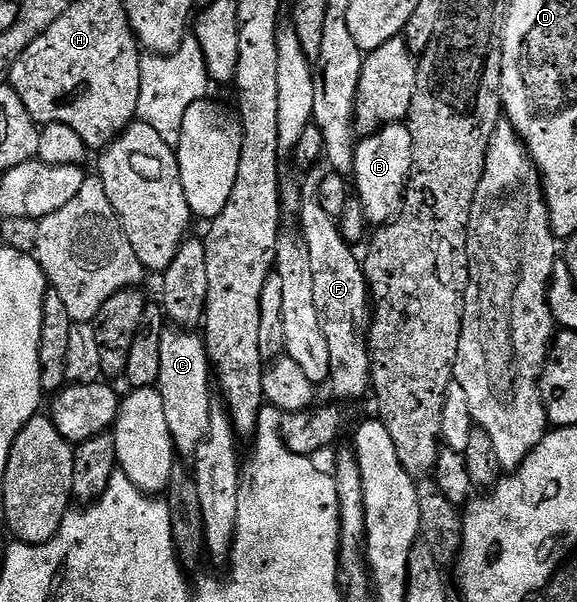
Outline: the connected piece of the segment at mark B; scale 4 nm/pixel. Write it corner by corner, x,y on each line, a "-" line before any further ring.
405,123
385,125
375,133
362,136
356,147
351,174
356,200
357,197
361,200
361,209
373,227
384,227
401,212
401,202
405,200
405,187
413,166
411,131

